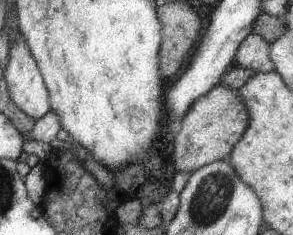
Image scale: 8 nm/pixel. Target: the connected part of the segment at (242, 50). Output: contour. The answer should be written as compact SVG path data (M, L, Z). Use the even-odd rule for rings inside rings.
M252 32L240 43L234 62L244 68L255 70L256 74L269 73L276 71L270 52L271 47L267 39Z

